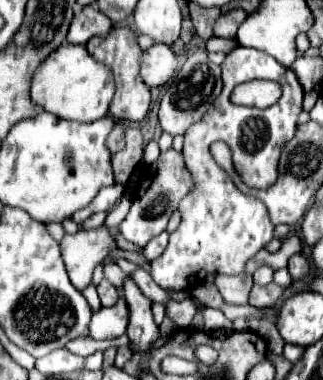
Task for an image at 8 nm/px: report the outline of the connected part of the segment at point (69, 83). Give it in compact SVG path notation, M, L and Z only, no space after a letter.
M61 44L49 54L33 72L31 100L45 112L51 112L63 120L95 122L109 110L109 102L115 94L111 70L95 62L81 44Z

